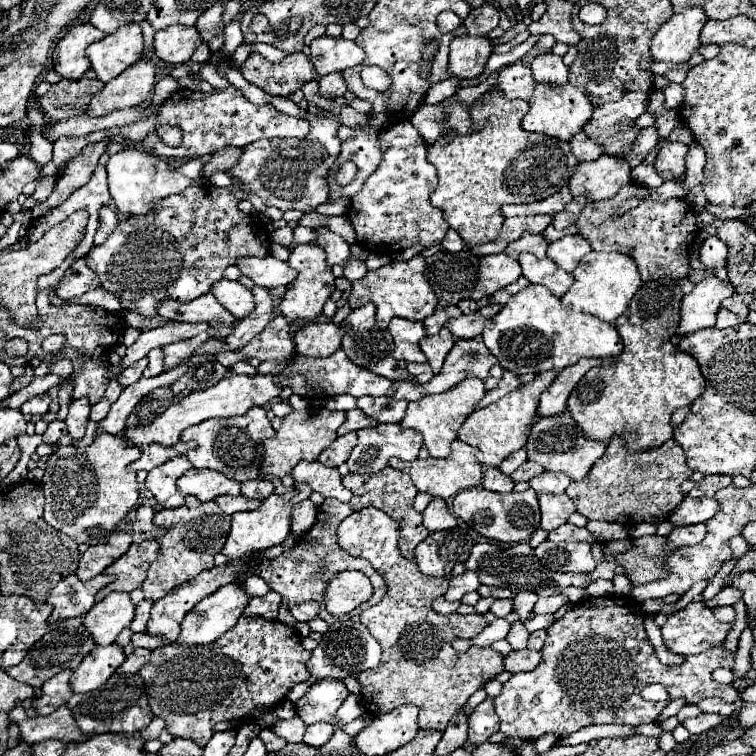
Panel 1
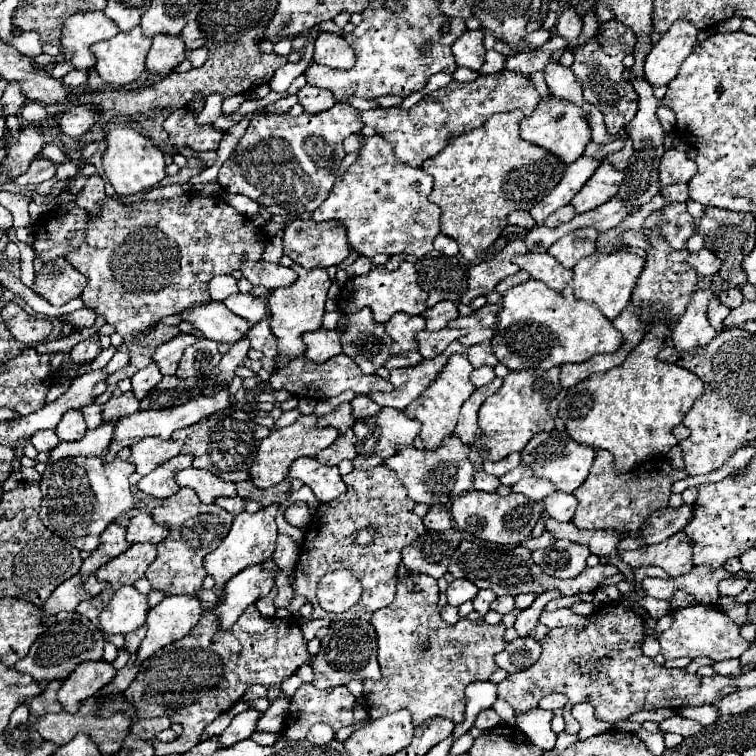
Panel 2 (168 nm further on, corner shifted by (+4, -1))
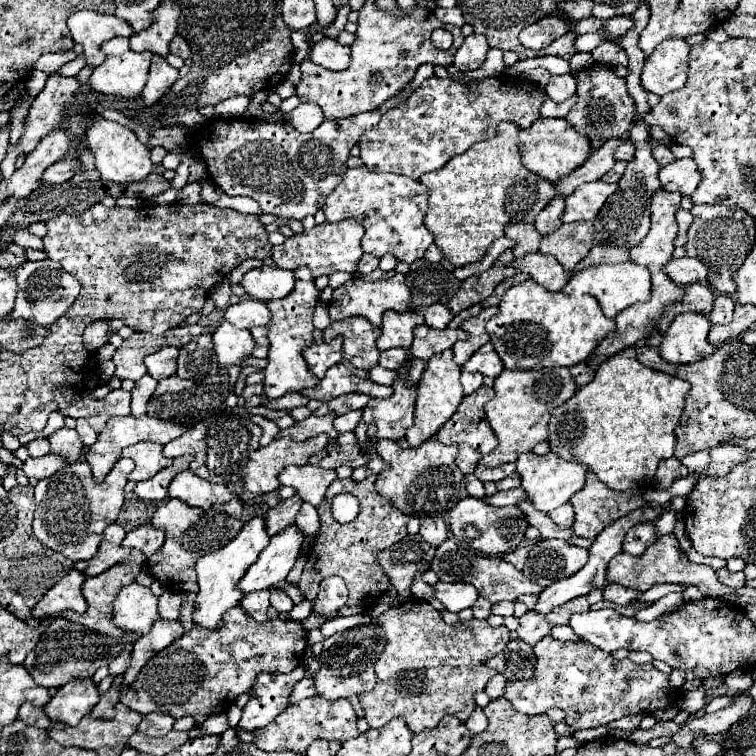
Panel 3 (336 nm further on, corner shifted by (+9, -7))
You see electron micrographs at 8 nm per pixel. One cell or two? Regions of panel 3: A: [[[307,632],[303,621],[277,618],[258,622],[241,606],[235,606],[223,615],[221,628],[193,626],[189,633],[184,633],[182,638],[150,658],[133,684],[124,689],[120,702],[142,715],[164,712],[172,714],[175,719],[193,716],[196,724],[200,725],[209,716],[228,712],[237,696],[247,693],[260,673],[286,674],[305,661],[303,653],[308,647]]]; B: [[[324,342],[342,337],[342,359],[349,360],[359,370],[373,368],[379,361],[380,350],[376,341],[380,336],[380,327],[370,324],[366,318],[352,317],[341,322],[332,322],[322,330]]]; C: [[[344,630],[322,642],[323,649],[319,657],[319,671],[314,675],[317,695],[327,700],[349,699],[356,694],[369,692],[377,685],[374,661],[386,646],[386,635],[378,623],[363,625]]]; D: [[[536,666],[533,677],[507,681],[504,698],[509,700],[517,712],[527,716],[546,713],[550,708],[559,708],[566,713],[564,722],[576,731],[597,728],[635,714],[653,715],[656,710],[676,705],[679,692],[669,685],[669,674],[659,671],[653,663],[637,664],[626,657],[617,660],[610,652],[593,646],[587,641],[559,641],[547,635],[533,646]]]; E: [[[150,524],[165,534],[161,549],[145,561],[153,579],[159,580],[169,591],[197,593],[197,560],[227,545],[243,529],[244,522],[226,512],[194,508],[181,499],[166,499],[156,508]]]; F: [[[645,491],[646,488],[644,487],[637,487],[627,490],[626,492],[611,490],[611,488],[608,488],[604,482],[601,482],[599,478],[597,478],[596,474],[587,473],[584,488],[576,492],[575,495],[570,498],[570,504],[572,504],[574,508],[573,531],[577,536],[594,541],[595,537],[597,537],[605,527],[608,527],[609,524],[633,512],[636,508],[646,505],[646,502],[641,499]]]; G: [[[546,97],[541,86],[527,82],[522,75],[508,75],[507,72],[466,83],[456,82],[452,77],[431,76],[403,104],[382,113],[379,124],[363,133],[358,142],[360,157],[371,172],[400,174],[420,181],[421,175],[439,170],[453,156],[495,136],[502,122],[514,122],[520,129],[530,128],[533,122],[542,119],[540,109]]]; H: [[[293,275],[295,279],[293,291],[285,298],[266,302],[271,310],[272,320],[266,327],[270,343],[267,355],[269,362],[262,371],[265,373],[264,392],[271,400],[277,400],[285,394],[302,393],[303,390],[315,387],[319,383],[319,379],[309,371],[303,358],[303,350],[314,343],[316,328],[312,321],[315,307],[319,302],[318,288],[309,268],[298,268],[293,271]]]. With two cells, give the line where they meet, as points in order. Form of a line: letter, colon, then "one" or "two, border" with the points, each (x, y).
A: one
B: one
C: one
D: one
E: one
F: one
G: one
H: one

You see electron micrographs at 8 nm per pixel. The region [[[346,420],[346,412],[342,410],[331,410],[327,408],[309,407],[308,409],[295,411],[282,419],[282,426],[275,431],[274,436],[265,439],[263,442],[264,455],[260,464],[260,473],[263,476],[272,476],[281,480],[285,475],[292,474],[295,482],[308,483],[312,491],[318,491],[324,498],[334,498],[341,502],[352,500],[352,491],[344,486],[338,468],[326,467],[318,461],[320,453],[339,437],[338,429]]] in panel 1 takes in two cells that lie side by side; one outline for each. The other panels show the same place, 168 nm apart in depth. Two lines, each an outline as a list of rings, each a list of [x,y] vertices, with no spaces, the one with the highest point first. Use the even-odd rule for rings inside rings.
[[[309,407],[295,411],[282,419],[282,426],[275,431],[274,436],[263,442],[264,455],[260,464],[263,476],[272,476],[281,480],[291,473],[298,462],[304,460],[314,462],[320,453],[339,437],[338,429],[346,420],[346,412],[327,408]]]
[[[300,461],[291,471],[295,482],[308,483],[312,491],[318,491],[324,498],[334,498],[341,502],[352,500],[352,491],[344,486],[338,468],[326,467],[320,461]]]

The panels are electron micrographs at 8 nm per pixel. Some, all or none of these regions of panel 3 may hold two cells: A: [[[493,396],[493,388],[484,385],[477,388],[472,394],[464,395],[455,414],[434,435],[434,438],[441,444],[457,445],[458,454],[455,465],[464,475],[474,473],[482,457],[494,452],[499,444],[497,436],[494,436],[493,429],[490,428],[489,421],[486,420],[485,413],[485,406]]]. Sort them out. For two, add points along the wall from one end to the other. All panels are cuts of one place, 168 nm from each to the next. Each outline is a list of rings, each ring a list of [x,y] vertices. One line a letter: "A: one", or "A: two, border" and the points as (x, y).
A: one

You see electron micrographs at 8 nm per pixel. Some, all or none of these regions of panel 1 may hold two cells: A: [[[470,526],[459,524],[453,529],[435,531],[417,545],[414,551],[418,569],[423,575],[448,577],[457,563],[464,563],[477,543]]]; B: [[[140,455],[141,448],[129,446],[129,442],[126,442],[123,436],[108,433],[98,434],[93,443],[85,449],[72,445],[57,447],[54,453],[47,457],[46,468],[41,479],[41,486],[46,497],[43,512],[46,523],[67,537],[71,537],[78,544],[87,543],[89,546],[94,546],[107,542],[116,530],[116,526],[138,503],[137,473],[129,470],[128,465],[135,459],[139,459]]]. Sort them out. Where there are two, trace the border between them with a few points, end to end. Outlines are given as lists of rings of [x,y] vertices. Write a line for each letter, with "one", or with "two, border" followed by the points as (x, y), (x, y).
A: one
B: one

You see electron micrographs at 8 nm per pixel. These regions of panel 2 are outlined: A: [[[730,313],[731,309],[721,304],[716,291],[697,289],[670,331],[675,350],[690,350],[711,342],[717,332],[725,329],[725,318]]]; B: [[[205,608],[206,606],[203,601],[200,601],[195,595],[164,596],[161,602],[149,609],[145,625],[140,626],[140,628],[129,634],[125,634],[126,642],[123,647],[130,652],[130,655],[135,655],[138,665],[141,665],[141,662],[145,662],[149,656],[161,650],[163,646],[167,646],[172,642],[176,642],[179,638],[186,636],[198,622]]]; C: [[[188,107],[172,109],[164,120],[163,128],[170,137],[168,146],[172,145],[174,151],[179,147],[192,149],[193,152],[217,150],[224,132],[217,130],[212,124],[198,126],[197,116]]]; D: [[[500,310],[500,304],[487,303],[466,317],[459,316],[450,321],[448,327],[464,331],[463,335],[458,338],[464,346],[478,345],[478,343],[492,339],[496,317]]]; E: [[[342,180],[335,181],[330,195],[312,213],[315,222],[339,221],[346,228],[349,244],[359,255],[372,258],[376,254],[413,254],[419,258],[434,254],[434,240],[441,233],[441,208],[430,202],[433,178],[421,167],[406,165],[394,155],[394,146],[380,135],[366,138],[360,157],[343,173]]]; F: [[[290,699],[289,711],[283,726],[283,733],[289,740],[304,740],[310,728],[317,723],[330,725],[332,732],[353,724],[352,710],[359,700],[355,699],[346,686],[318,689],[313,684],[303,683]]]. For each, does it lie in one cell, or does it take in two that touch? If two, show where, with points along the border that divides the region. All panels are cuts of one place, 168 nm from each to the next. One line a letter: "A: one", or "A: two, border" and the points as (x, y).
A: two, border (719, 297), (716, 296), (707, 305), (706, 309), (708, 321), (717, 331)
B: two, border (145, 625), (145, 636), (137, 647), (135, 654)
C: one
D: one
E: one
F: one

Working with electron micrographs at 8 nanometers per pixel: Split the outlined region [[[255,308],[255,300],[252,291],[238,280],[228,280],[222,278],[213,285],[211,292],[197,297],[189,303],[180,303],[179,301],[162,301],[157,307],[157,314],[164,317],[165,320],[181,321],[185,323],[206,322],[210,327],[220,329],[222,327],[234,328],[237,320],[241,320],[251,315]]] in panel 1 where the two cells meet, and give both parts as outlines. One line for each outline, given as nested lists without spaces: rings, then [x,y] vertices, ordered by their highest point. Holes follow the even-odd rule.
[[[222,278],[213,285],[211,293],[220,305],[228,309],[236,320],[241,320],[251,315],[255,308],[255,300],[252,291],[238,280]]]
[[[211,292],[201,295],[189,303],[173,300],[162,301],[161,305],[157,307],[157,314],[164,317],[165,320],[185,323],[206,322],[215,329],[234,328],[237,322],[236,317],[223,305],[220,305]]]

